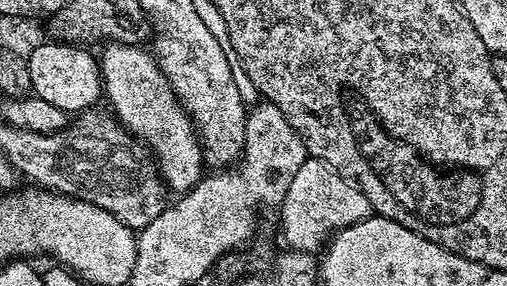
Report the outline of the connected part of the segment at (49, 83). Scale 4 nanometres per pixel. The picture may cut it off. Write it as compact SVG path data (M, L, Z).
M41 42L35 47L33 54L29 54L32 93L68 114L79 114L84 110L94 109L98 105L95 103L104 95L103 76L96 53L86 52L86 47L78 43L53 43L55 44Z

